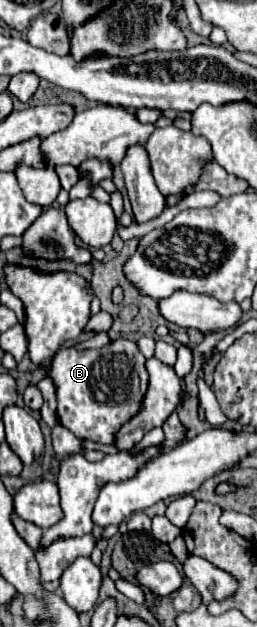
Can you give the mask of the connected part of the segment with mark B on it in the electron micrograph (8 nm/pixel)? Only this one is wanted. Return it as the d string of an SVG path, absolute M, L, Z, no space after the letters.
M125 338L97 350L63 348L57 352L51 378L57 390L57 412L61 426L69 428L83 440L99 444L115 444L115 436L123 424L139 414L149 384L145 356L137 344Z

